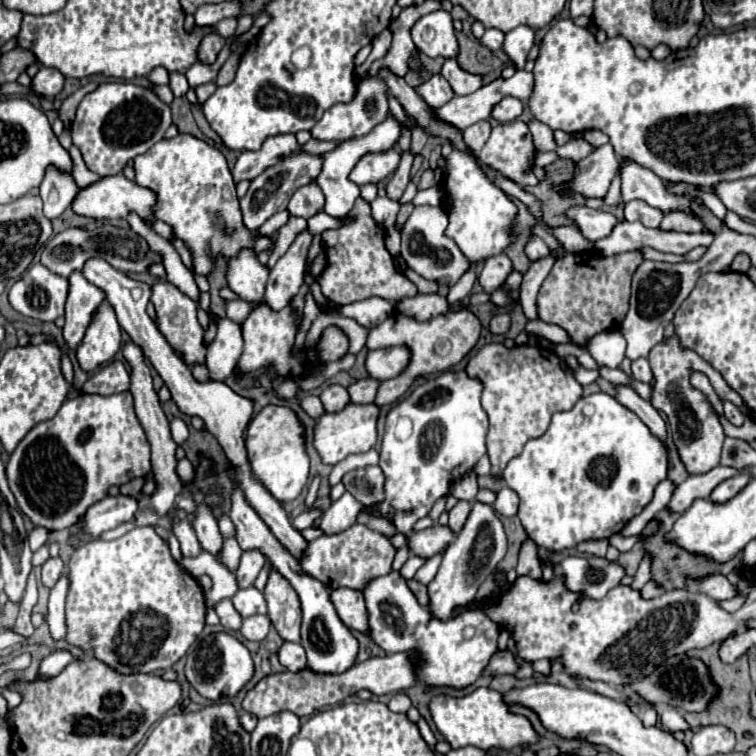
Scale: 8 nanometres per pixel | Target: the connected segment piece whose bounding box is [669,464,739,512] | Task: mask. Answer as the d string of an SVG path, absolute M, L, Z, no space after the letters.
M715 466L713 470L705 472L705 474L693 474L689 476L685 482L681 482L677 486L677 490L673 492L673 498L669 502L669 508L675 512L685 512L697 498L709 498L709 494L713 492L713 488L739 474L739 470L733 470L731 466Z

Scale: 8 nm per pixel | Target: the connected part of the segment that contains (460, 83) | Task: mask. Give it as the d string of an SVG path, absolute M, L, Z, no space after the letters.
M455 58L445 60L441 76L451 84L453 92L459 94L459 96L475 92L477 88L481 88L481 84L483 84L483 80L485 80L485 76L481 76L481 74L471 74L471 72L467 72L467 70L463 70L463 68L457 64Z

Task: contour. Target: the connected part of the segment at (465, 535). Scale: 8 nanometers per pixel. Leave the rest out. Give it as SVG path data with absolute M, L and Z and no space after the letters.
M473 500L471 514L461 534L457 534L453 544L445 550L439 572L435 580L427 586L431 598L431 606L429 606L431 614L441 620L447 620L453 616L455 608L469 606L475 600L479 584L495 570L495 566L503 560L505 552L507 552L507 536L501 520L495 514L495 508L479 500Z

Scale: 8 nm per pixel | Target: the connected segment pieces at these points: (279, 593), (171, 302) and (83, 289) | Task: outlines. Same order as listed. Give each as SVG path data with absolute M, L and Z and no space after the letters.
M277 568L269 570L269 580L263 594L269 608L269 620L279 636L287 642L299 642L301 602L293 586L289 586L289 582L277 574Z
M159 280L157 284L153 284L153 294L151 294L151 302L155 306L155 324L157 328L161 330L161 334L165 336L165 340L169 342L169 346L181 354L183 362L193 368L197 364L205 366L205 356L207 356L207 350L209 350L209 344L205 344L205 330L203 326L199 324L197 320L197 306L195 302L185 296L183 292L179 292L173 284L169 284L167 280Z
M73 272L69 276L69 296L65 304L65 326L63 326L63 340L69 350L77 350L97 306L105 302L105 294L97 290L81 272Z

